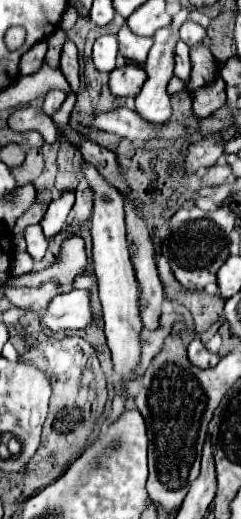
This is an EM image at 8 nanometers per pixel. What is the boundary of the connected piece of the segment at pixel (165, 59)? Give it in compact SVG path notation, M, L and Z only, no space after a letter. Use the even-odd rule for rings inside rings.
M168 25L154 35L154 45L144 63L148 77L136 95L136 113L150 123L166 123L172 117L166 85L174 75L174 47L176 39L172 37L172 25Z

